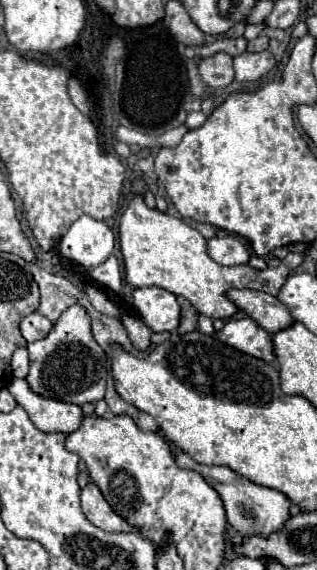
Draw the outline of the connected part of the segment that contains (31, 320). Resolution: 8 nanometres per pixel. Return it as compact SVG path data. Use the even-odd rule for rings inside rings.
M33 312L33 314L29 314L29 316L25 316L21 320L21 334L23 334L23 338L29 344L29 342L35 342L35 340L45 338L49 334L51 326L53 324L45 316L41 316L39 312Z

